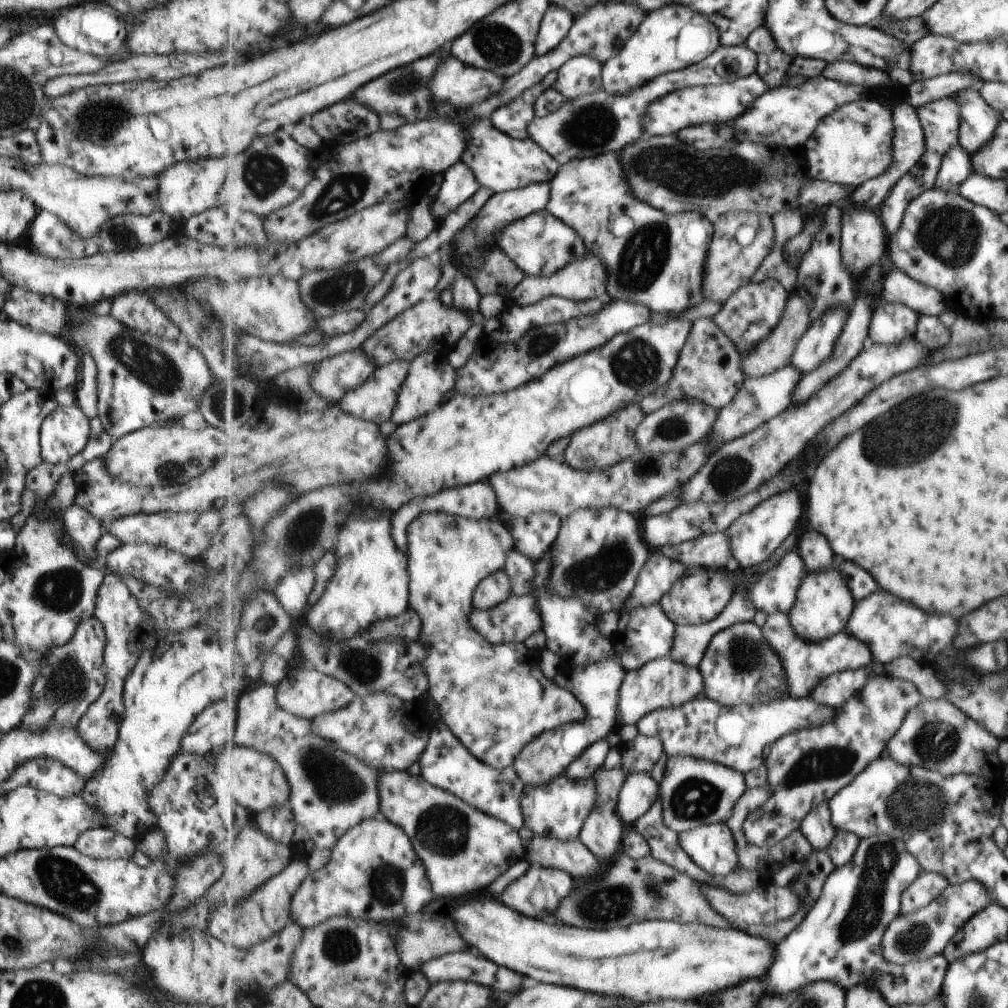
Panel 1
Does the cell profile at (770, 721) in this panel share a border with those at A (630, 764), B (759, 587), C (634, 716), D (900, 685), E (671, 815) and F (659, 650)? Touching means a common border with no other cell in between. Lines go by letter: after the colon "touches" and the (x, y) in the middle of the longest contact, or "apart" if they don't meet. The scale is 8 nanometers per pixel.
A: touches (655, 736)
B: apart
C: touches (670, 707)
D: touches (799, 730)
E: touches (709, 760)
F: apart

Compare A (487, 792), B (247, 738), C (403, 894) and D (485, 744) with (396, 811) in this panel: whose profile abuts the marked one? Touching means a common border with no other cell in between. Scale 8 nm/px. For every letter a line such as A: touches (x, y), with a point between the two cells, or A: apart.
A: touches (468, 802)
B: touches (379, 793)
C: touches (415, 850)
D: apart

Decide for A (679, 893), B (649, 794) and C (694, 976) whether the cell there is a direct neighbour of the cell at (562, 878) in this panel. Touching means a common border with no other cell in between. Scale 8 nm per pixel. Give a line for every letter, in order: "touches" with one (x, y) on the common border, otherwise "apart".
A: touches (564, 897)
B: apart
C: touches (520, 912)

